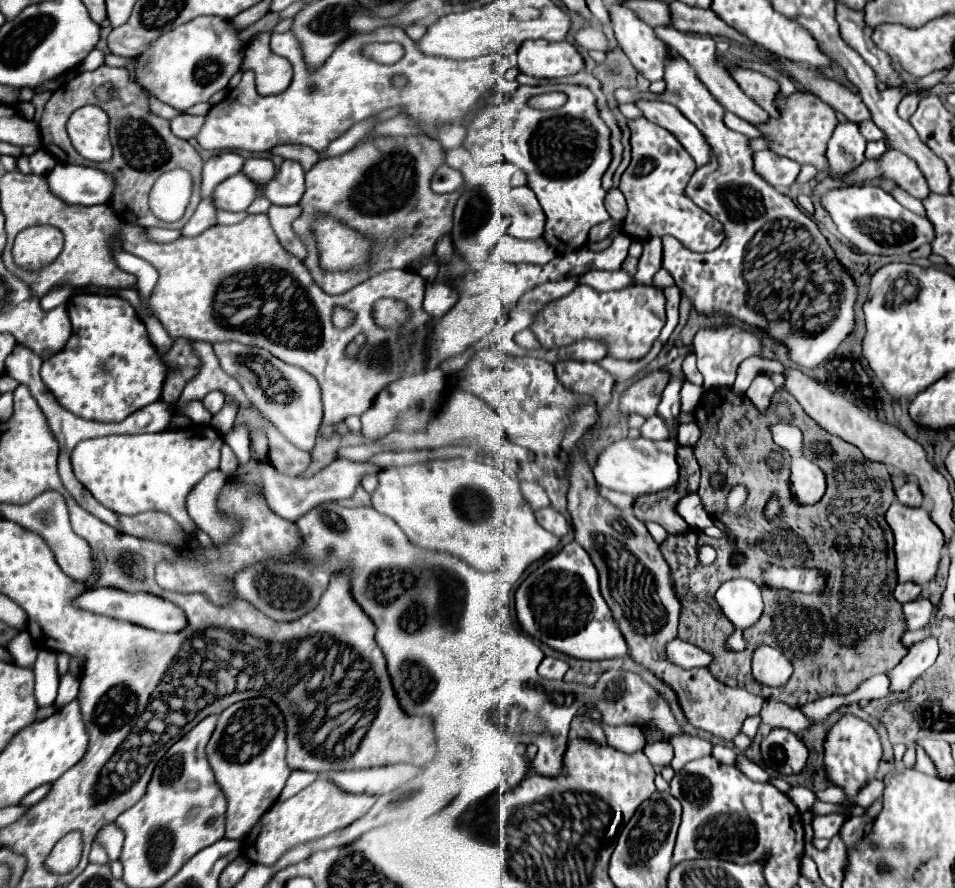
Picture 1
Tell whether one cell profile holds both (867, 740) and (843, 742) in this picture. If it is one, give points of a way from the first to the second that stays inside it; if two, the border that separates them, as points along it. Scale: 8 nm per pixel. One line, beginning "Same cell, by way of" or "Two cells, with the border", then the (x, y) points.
Same cell, by way of (852, 746)

